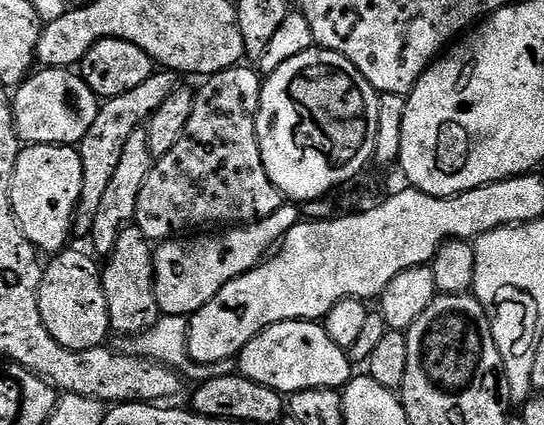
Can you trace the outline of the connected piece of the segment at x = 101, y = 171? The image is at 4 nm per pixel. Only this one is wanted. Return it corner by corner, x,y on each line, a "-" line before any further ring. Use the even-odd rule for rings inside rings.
155,70
148,78
148,82
128,90
128,94
111,96
99,107
96,122
92,122
92,130
84,134
78,153
84,166
84,186
80,190
80,202
74,211
75,237
89,237
92,222
96,222
96,210
100,210
100,201
112,182
112,174
116,174
116,166
120,162
120,153
124,150
124,142
132,138
134,132
139,131
150,119
150,113
160,107
169,96
179,87
180,80
173,72

